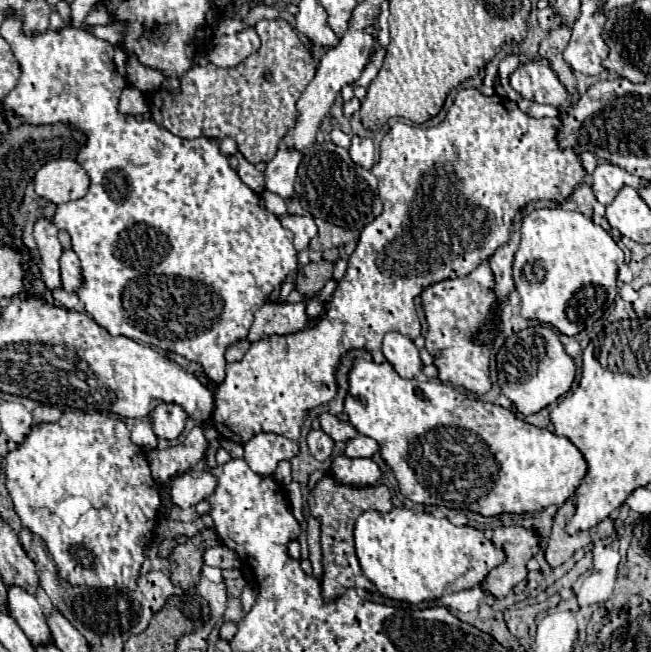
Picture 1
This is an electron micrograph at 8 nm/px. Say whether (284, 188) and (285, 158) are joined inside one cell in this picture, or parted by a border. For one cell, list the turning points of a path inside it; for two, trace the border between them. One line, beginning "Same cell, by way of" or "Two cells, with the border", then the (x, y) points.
Same cell, by way of (282, 174)

